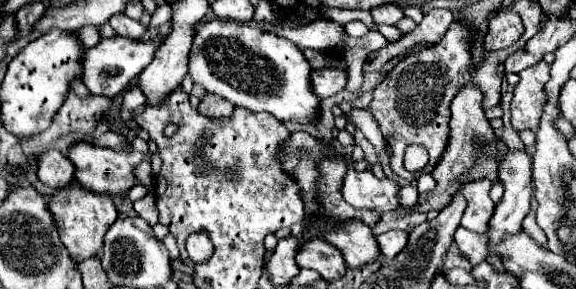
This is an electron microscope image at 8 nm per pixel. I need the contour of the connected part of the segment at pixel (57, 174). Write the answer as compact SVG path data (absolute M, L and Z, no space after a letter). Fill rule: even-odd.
M48 150L38 162L38 178L46 186L66 188L74 180L74 164L58 150Z

